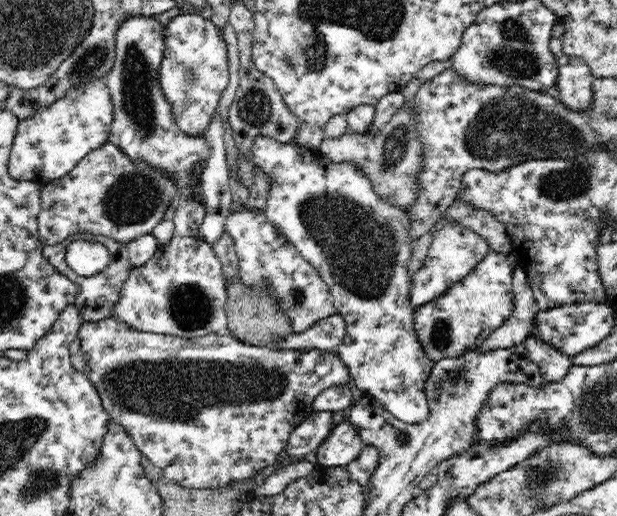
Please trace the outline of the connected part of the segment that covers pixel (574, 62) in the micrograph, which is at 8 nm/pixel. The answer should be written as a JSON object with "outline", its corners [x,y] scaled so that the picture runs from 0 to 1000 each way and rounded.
{"outline":[[[895,74],[890,91],[904,124],[904,194],[927,217],[947,217],[959,202],[964,147],[947,114],[914,105],[908,74]]]}

